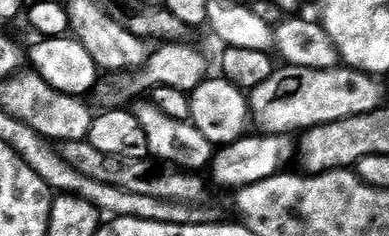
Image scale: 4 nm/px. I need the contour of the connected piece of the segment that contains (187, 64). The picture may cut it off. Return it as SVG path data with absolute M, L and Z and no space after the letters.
M159 45L151 53L149 62L137 72L114 72L109 76L99 77L98 84L92 91L92 99L94 98L94 104L92 102L93 109L98 112L121 110L129 107L135 100L141 99L147 92L154 91L162 86L171 86L173 89L185 92L195 90L207 77L207 59L201 53L198 55L196 51L188 46L178 45Z

